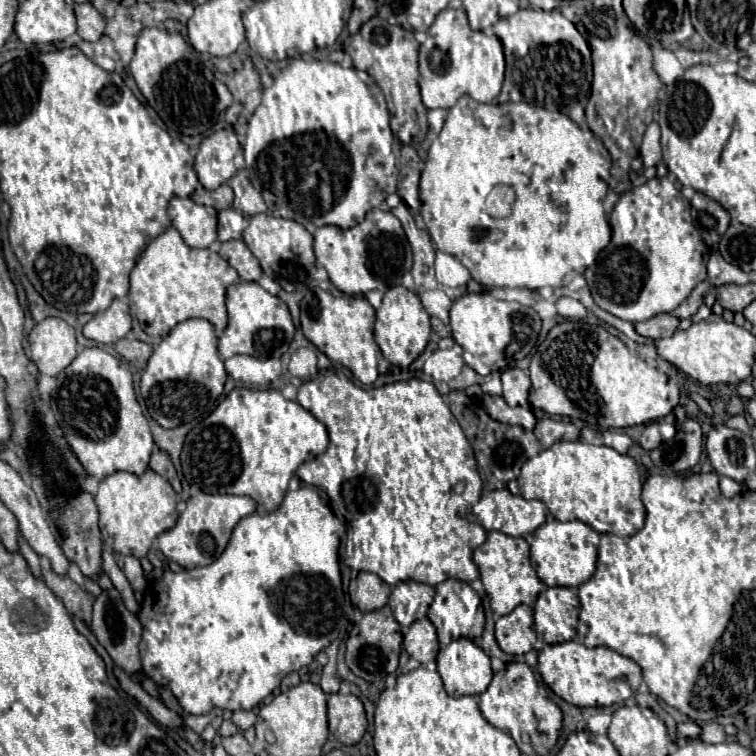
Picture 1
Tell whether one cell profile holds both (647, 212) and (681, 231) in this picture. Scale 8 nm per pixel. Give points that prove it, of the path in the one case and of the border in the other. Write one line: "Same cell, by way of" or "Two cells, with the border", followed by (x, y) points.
Same cell, by way of (664, 221)

